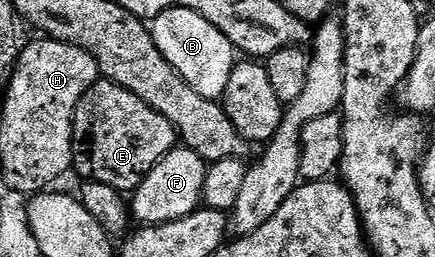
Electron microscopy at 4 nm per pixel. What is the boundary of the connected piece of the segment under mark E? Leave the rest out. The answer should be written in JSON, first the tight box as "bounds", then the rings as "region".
{"bounds":[72,81,178,193],"region":[[[99,81],[86,90],[74,111],[72,167],[75,172],[78,170],[83,175],[83,180],[102,182],[121,193],[133,193],[142,184],[144,177],[152,173],[154,166],[169,151],[173,151],[178,142],[178,133],[168,121],[168,117],[144,105],[144,101],[140,101],[140,97],[136,97],[128,89],[109,81]]]}

